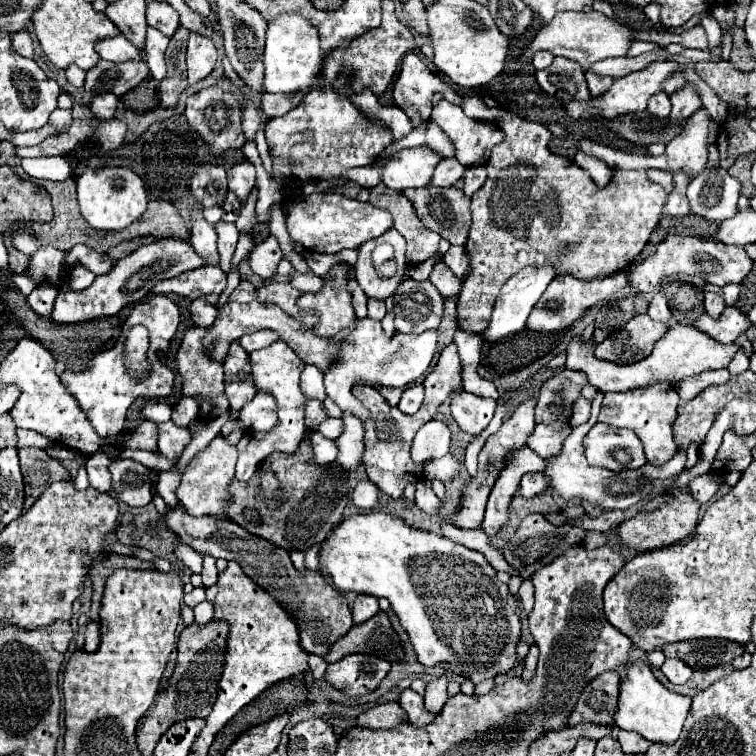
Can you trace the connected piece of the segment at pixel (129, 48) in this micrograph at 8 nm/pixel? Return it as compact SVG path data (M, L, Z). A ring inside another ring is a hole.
M114 36L114 38L100 40L96 52L102 56L102 60L116 63L140 58L140 50L126 40L124 36Z

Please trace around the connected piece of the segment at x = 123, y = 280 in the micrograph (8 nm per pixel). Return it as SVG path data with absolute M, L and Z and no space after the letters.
M156 240L148 246L140 246L136 252L130 256L118 260L112 270L104 276L96 276L92 286L84 290L68 290L60 292L54 304L52 320L56 324L76 324L76 322L86 322L90 318L102 318L102 316L114 316L118 314L126 304L142 300L156 282L174 278L186 270L194 270L204 266L206 262L194 252L194 248L186 240Z

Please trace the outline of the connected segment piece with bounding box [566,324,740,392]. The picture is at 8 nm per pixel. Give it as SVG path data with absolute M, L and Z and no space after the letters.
M678 324L676 328L670 328L654 346L652 354L648 358L644 358L642 362L636 364L614 364L608 360L598 360L594 356L594 348L596 342L594 338L584 340L582 334L574 336L568 344L568 360L566 366L572 370L582 370L588 374L588 380L592 386L596 386L598 390L604 392L626 392L626 390L634 390L634 388L642 388L642 386L650 386L650 384L676 384L686 376L694 376L700 374L704 370L716 370L716 368L726 368L728 362L734 358L736 350L740 346L736 344L718 344L716 340L712 340L710 336L702 334L700 330L692 328L692 326L684 326Z

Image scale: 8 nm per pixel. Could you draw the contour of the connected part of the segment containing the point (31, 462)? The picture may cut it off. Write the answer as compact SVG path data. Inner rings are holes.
M22 448L18 450L20 468L24 474L24 486L26 486L26 502L24 512L38 500L38 496L58 480L70 480L70 472L64 468L62 462L50 458L40 448Z

